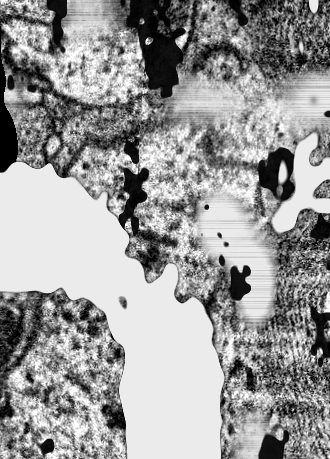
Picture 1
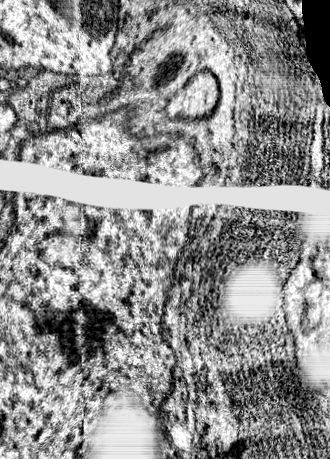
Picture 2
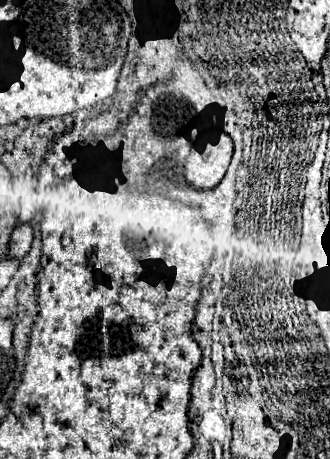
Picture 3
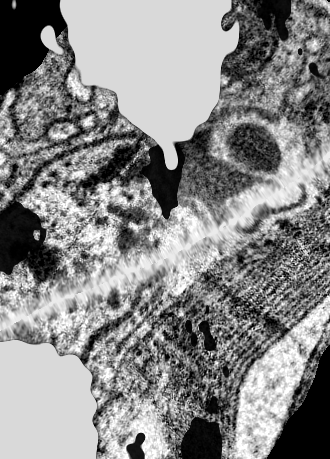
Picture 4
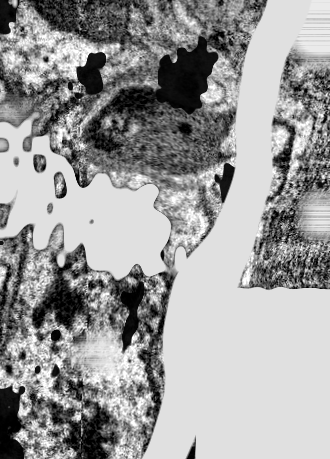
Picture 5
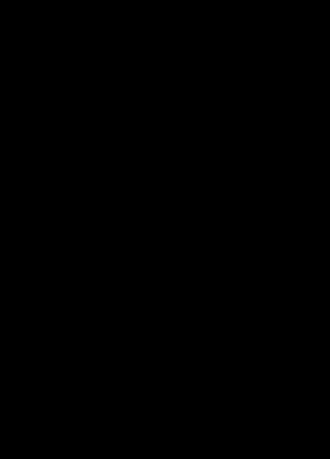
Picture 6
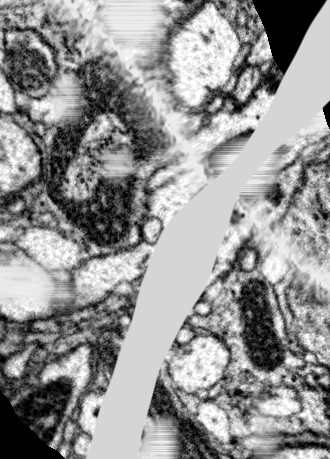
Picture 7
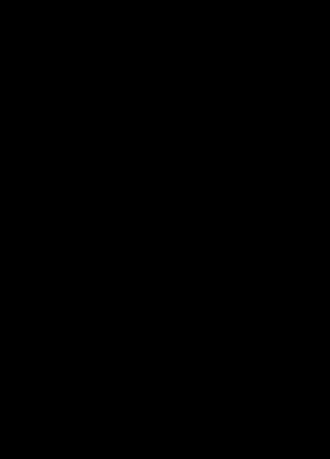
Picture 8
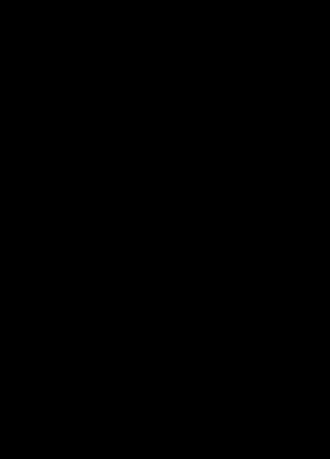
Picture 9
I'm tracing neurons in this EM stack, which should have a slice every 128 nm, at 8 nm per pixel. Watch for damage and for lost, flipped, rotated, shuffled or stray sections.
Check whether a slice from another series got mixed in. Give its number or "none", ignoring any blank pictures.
7

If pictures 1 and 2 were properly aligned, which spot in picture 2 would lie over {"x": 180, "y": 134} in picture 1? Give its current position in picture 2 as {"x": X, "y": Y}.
{"x": 114, "y": 108}

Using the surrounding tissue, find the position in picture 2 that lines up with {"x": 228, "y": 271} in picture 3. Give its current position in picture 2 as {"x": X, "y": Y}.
{"x": 197, "y": 268}

